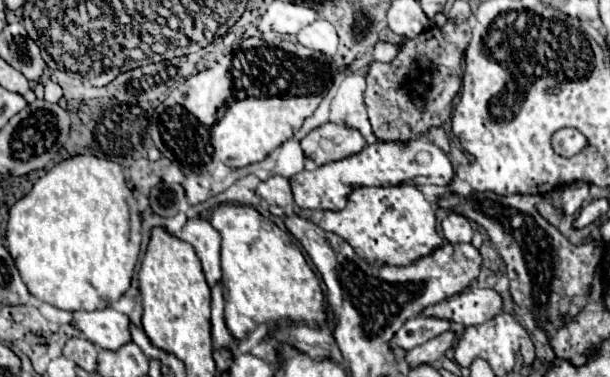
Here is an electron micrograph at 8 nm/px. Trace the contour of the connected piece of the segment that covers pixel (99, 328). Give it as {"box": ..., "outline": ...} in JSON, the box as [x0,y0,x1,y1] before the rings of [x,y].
{"box":[73,308,131,350],"outline":[[[103,308],[95,312],[73,312],[75,326],[81,334],[103,350],[119,350],[131,342],[129,316],[117,312],[115,308]]]}

